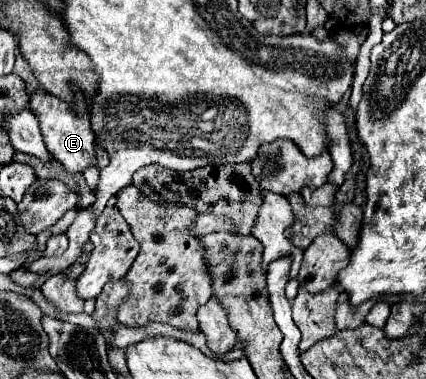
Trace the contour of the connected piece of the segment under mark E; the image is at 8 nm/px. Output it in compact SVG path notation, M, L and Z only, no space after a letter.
M33 93L31 95L31 111L35 113L41 133L45 137L47 149L57 157L57 161L65 167L67 173L83 173L87 167L95 167L95 133L91 131L89 119L85 117L85 103L81 93L77 93L77 105L75 111L69 107L69 103L49 95L49 93Z

